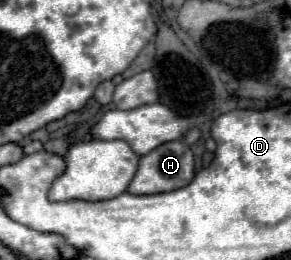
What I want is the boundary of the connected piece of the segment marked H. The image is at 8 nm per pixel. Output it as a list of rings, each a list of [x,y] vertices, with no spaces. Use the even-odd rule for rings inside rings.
[[[172,140],[140,156],[136,174],[128,184],[130,194],[170,192],[190,184],[194,178],[194,156],[188,144]]]

